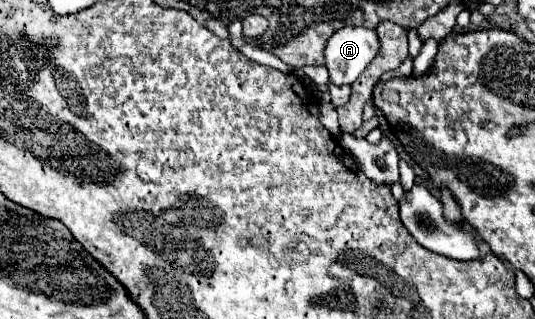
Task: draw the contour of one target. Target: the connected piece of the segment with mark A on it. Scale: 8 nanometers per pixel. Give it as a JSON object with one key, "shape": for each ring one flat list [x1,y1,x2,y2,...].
{"shape":[[345,26,337,30,325,44,325,66,333,84,351,84,377,56,377,32,361,26]]}

